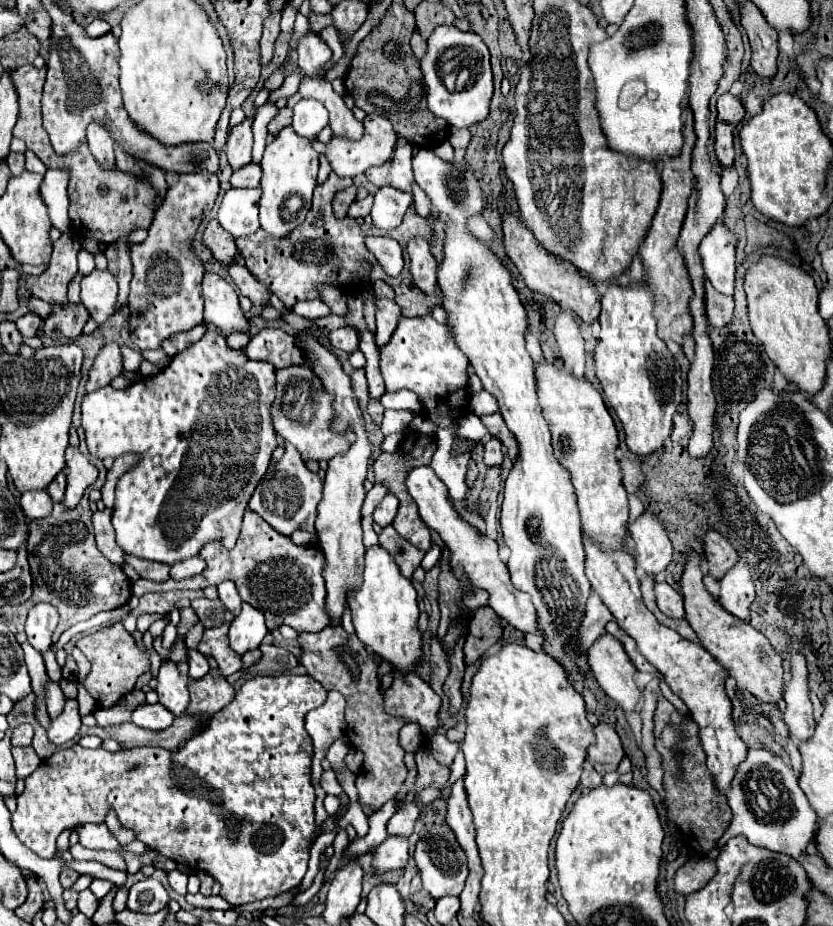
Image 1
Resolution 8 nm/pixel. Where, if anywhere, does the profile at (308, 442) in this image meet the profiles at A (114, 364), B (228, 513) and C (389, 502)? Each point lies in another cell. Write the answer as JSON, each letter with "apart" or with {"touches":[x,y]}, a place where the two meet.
{"A":"apart","B":{"touches":[272,403]},"C":"apart"}

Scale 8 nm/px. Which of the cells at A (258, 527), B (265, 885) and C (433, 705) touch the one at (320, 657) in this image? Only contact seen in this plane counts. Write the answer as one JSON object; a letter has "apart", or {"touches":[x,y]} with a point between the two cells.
{"A":{"touches":[315,631]},"B":{"touches":[317,681]},"C":{"touches":[387,711]}}

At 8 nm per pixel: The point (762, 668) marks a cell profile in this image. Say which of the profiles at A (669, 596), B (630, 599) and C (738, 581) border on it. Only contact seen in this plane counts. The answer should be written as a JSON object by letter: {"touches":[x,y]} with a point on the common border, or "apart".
{"A":{"touches":[683,604]},"B":{"touches":[716,659]},"C":{"touches":[731,613]}}

